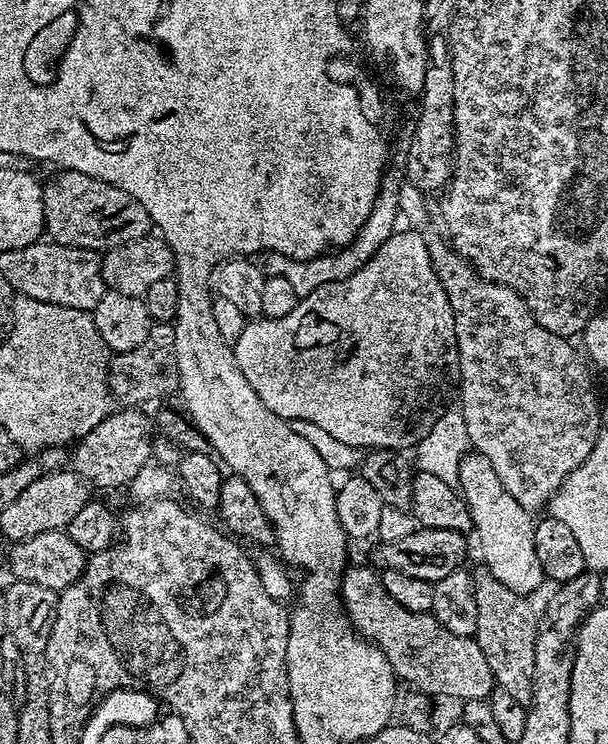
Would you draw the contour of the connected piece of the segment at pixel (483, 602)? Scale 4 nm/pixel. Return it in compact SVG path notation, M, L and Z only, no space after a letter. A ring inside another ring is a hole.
M480 574L477 580L475 577L470 601L476 614L474 639L482 650L482 654L485 655L486 666L490 666L493 681L499 688L506 690L506 694L514 694L514 698L521 702L527 701L532 695L534 680L530 675L530 669L536 663L536 634L538 631L538 624L532 621L532 612L528 609L528 604L524 600L527 599L521 593L502 586L493 576Z

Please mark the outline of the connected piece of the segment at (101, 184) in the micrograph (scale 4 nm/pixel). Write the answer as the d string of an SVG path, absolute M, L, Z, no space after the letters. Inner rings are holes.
M60 170L55 173L49 184L43 185L44 189L44 231L47 239L53 244L65 244L75 248L91 248L93 250L107 250L118 244L125 244L131 240L137 240L149 235L154 225L150 214L146 214L146 206L138 202L138 198L130 198L126 190L118 190L105 180L99 180L97 176L87 176L81 172Z

